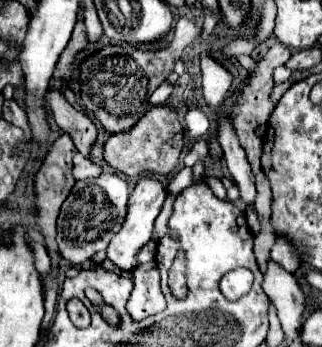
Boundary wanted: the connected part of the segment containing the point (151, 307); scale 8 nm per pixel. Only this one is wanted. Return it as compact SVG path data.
M139 266L133 272L135 288L127 300L127 314L129 316L151 316L165 310L165 298L159 288L159 270Z

